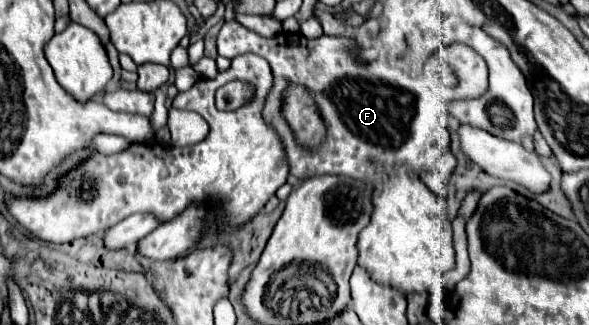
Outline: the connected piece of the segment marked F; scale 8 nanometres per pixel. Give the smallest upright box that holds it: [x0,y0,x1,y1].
[217,20,487,182]

